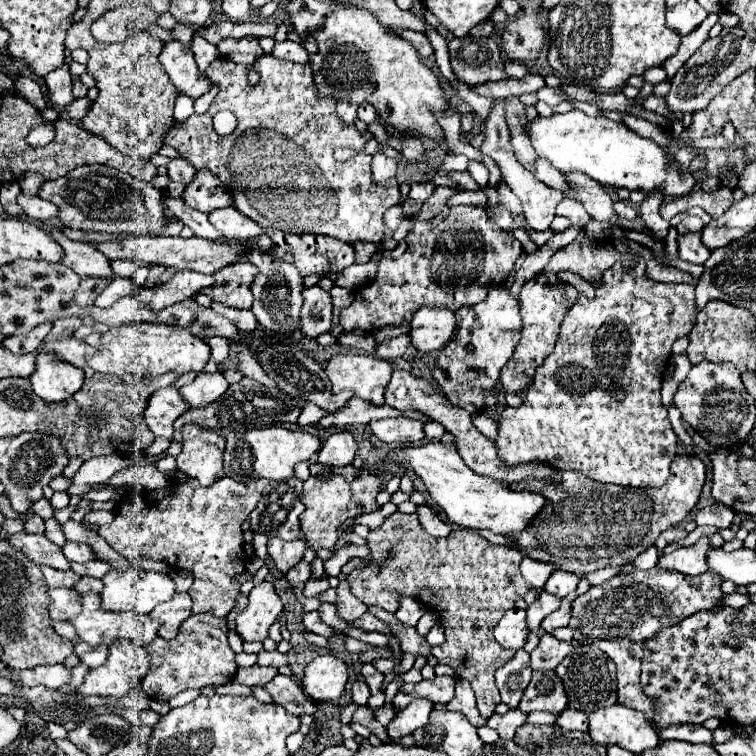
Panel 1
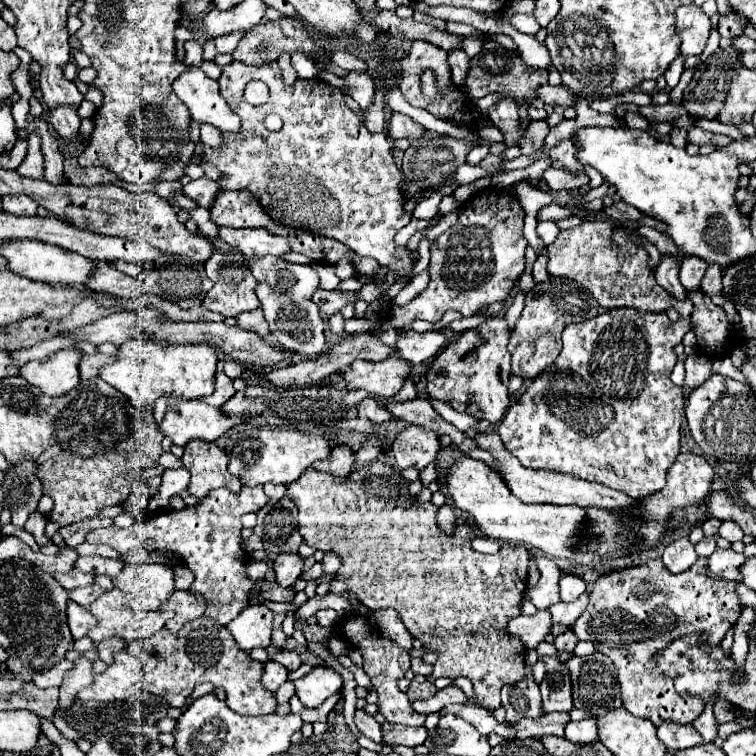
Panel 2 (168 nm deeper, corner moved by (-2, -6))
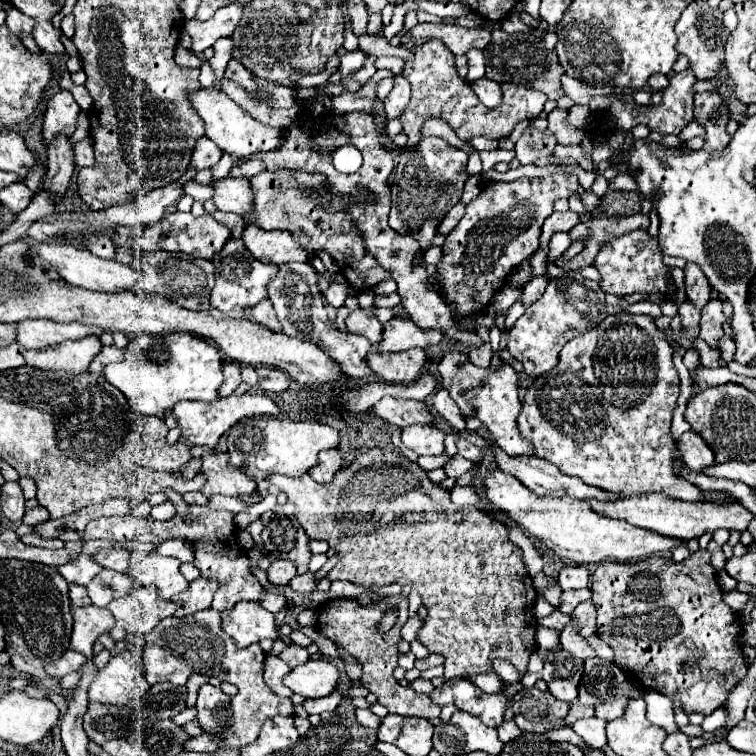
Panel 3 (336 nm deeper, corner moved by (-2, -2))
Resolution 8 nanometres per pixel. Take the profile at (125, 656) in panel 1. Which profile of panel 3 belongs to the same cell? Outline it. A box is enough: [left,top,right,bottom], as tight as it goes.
[88,650,148,704]

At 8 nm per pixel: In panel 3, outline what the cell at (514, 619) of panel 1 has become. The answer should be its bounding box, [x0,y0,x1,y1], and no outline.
[532,600,554,622]

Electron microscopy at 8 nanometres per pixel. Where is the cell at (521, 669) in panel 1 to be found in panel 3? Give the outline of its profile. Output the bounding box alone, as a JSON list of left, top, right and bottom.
[510,688,568,732]

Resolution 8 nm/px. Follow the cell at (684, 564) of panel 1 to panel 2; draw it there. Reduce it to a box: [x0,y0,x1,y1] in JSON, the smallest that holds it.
[708,550,746,582]

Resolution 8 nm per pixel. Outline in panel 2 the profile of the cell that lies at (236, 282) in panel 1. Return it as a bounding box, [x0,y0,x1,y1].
[202,250,260,316]

